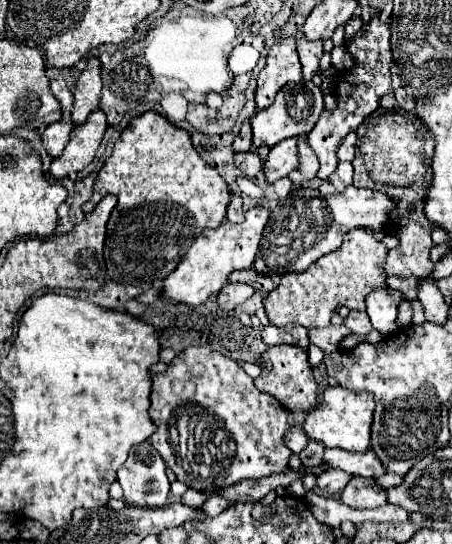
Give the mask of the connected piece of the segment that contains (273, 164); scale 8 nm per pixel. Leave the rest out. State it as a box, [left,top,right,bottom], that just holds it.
[263,137,299,183]

